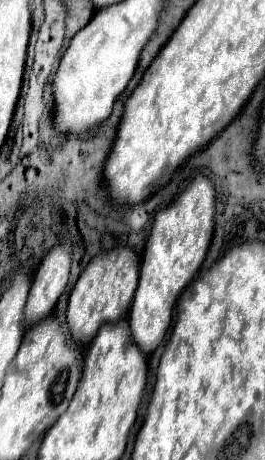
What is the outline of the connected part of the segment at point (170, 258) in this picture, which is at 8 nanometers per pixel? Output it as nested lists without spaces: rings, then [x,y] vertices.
[[[197,175],[173,205],[161,209],[155,215],[153,229],[143,253],[139,287],[129,315],[133,341],[145,355],[153,353],[165,339],[173,319],[173,307],[179,295],[195,277],[207,255],[213,237],[213,217],[215,217],[215,191],[205,175]]]

